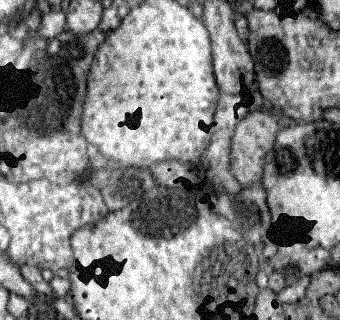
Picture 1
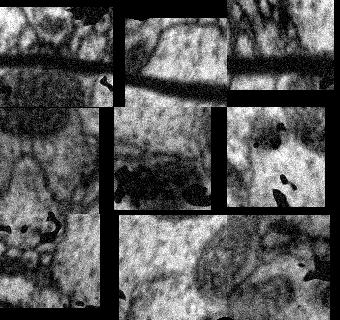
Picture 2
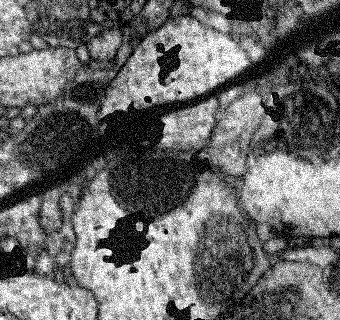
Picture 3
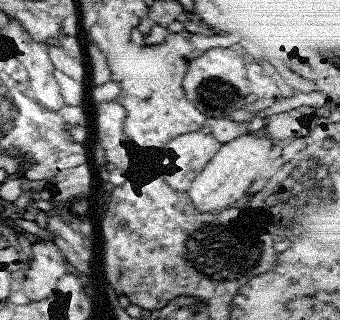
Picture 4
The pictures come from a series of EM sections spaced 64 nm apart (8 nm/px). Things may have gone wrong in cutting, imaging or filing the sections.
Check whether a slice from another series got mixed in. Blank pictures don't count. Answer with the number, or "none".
4

